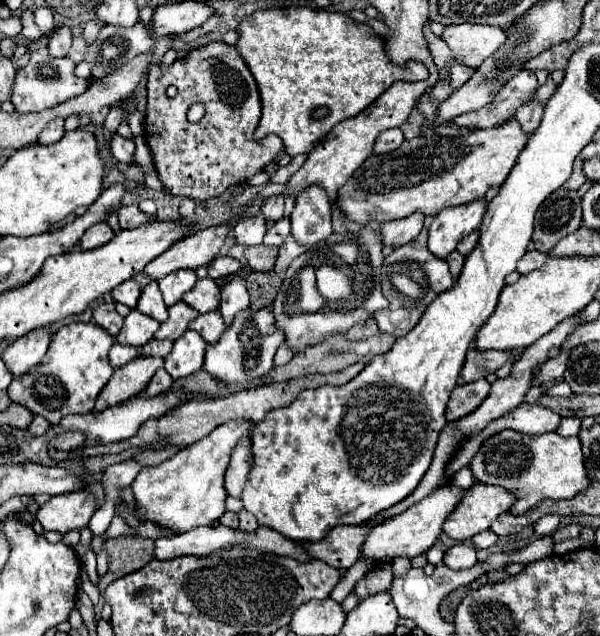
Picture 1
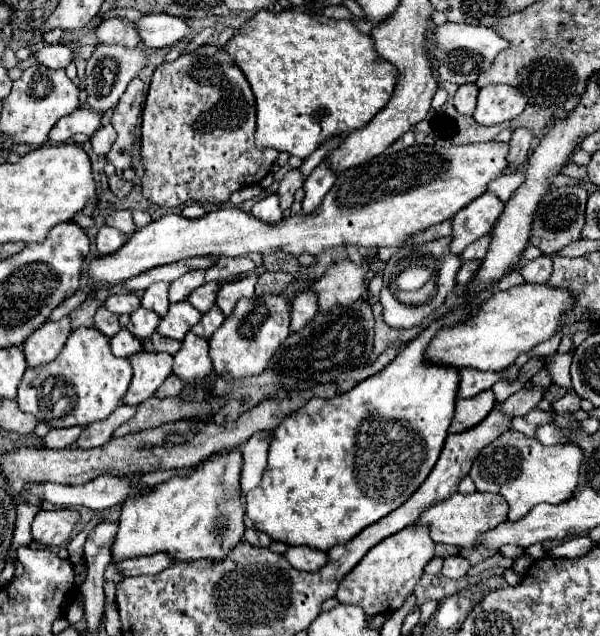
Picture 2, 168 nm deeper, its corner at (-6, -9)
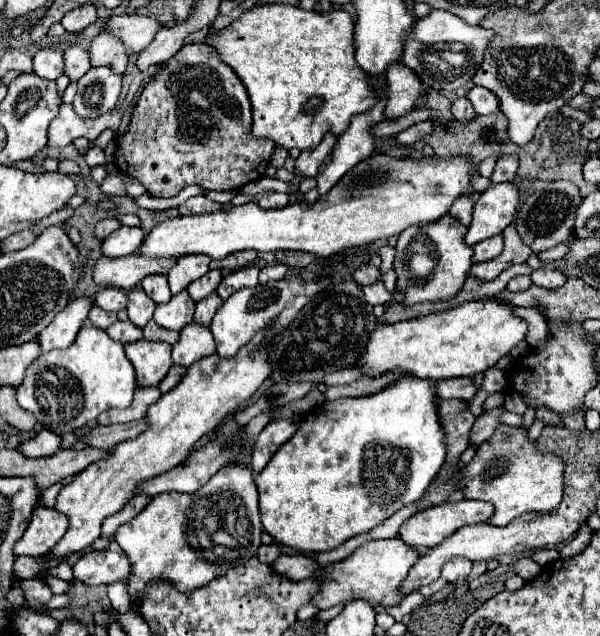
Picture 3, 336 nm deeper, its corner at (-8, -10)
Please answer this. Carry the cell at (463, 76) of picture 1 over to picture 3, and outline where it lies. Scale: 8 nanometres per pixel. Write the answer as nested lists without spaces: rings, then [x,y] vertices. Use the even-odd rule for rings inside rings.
[[[458,97],[452,103],[452,115],[460,123],[470,123],[470,121],[476,119],[476,111],[470,107],[470,101],[466,97]]]

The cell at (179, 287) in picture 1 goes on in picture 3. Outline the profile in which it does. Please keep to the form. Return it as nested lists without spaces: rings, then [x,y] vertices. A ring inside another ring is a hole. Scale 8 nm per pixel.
[[[182,255],[176,259],[174,267],[168,271],[168,283],[170,291],[178,293],[186,289],[194,279],[200,279],[210,265],[210,257],[206,255]]]

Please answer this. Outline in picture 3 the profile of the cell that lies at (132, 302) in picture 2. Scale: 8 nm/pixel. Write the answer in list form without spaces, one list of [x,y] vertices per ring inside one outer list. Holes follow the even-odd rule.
[[[106,287],[106,289],[100,289],[94,297],[96,305],[102,307],[104,311],[120,311],[120,309],[126,309],[126,291],[124,289],[118,289],[118,287]]]

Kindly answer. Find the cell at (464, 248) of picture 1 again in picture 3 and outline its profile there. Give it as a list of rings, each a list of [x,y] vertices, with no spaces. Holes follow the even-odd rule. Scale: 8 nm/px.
[[[494,235],[486,241],[480,241],[478,245],[474,245],[474,255],[472,255],[472,261],[474,263],[482,263],[482,261],[490,261],[494,259],[496,255],[502,253],[502,247],[504,247],[504,241],[502,241],[502,235]]]

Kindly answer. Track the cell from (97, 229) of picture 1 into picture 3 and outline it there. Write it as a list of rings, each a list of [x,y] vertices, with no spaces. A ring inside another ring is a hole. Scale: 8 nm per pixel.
[[[118,227],[114,233],[110,233],[102,241],[102,253],[106,257],[130,255],[142,245],[144,237],[146,237],[146,233],[142,227]]]

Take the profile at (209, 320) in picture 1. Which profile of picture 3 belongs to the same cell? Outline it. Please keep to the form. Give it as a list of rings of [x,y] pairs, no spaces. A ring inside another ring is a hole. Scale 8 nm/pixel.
[[[210,293],[206,299],[200,299],[196,303],[196,311],[194,311],[194,321],[200,325],[208,325],[216,313],[216,309],[220,307],[222,299],[216,293]]]

